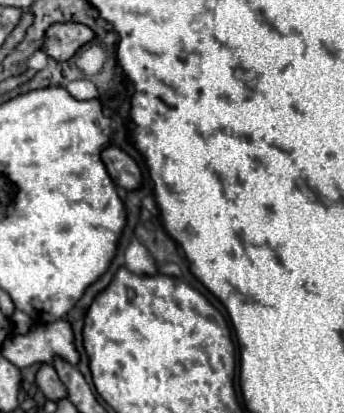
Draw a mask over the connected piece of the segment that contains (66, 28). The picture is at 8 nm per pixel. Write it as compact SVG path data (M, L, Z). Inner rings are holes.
M75 22L53 24L45 30L43 52L53 60L63 62L69 60L77 52L77 48L87 44L89 40L93 40L93 30L89 26Z

